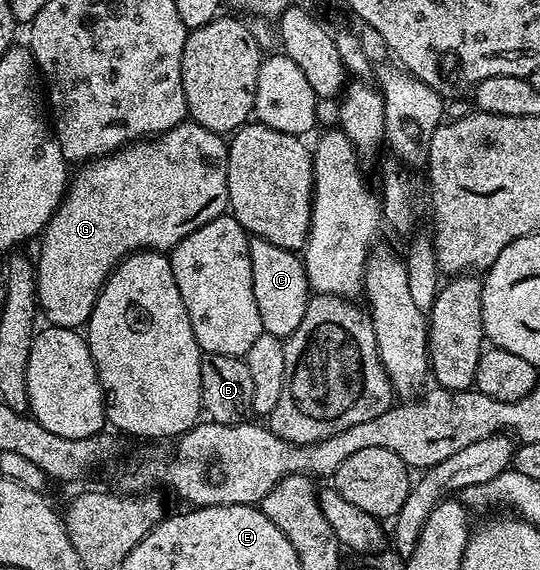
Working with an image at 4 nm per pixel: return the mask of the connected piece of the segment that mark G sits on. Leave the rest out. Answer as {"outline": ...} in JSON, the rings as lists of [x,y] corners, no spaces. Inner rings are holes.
{"outline":[[[184,121],[173,129],[169,129],[163,135],[152,138],[150,141],[136,141],[126,147],[120,147],[111,155],[102,155],[99,159],[93,159],[90,163],[82,164],[79,171],[70,176],[69,186],[63,202],[53,213],[53,217],[43,228],[43,234],[38,240],[39,259],[37,255],[37,274],[35,276],[35,290],[37,292],[37,307],[47,318],[46,322],[53,327],[70,327],[79,329],[87,322],[87,318],[93,313],[93,305],[99,296],[99,290],[105,285],[105,281],[111,276],[116,265],[121,260],[132,255],[135,251],[161,251],[170,252],[172,247],[176,247],[189,233],[196,231],[201,225],[213,221],[219,215],[228,210],[227,206],[227,143],[224,136],[213,133],[205,129],[194,121]]]}

